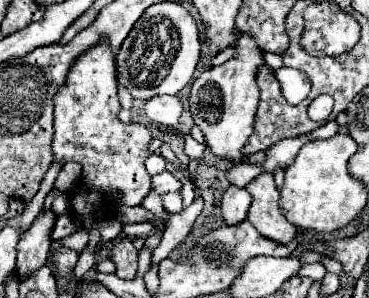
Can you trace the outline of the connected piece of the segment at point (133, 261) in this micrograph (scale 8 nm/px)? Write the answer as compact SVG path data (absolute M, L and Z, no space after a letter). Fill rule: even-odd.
M122 238L122 240L114 242L108 258L116 265L115 274L119 278L132 280L136 276L136 272L138 272L138 250L132 246L130 240Z

